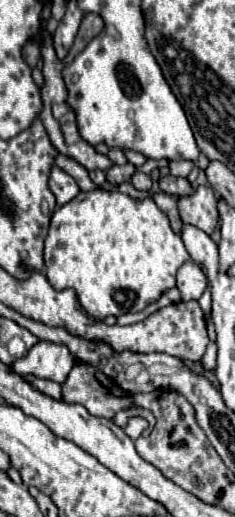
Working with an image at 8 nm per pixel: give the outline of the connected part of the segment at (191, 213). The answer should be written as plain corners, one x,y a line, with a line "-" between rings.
209,186
195,188
195,194
187,198
179,198
179,214
183,224
195,226
209,236
215,232
219,224
219,210
217,210
217,198
215,192

